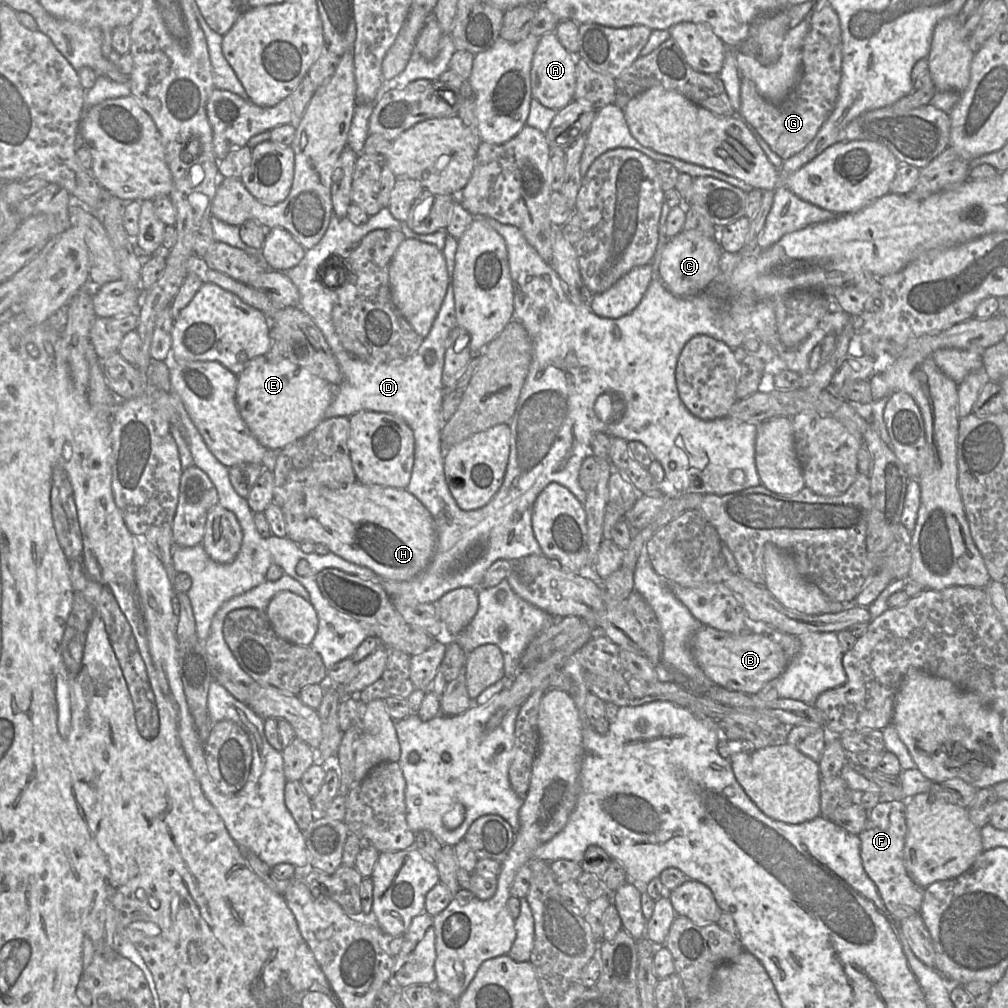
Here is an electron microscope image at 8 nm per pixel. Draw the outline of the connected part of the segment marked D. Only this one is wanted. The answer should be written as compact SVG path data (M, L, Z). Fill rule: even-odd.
M664 201L659 220L659 241L650 263L653 277L642 300L631 313L616 319L598 316L586 301L570 301L567 286L551 264L545 262L527 242L519 228L489 217L474 217L485 220L505 240L513 286L513 319L524 326L531 338L532 362L509 425L510 453L503 483L485 506L470 511L462 510L457 505L448 488L444 476L444 447L440 438L444 423L441 410L444 397L441 381L444 356L447 339L456 326L452 276L458 241L451 235L446 235L442 253L448 272L447 291L431 330L417 351L397 363L370 363L351 356L342 347L332 321L336 293L321 282L321 274L327 271L328 263L348 258L369 232L377 229L400 231L401 222L392 216L388 207L382 207L361 225L354 225L348 217L339 218L333 213L319 243L305 251L298 265L279 272L284 273L296 286L299 307L322 332L343 374L342 382L334 386L333 399L325 412L325 419L350 417L360 411L388 413L401 418L413 431L414 464L406 489L433 517L437 539L435 552L430 564L421 574L411 580L399 582L384 579L372 570L349 562L333 552L326 555L316 552L307 554L287 536L272 534L267 538L261 537L247 499L241 497L230 482L229 468L211 453L182 399L171 391L171 403L186 429L195 466L211 479L217 489L218 504L235 514L243 534L240 550L230 563L213 561L202 544L191 547L173 545L172 561L175 570L187 573L192 580L186 594L192 605L197 637L202 641L207 639L212 619L226 601L267 581L266 573L271 565L280 566L285 574L297 581L300 579L301 584L306 585L311 592L309 601L319 611L320 620L319 630L317 629L310 645L312 648L321 648L322 643L327 646L326 635L330 637L327 640L330 645L335 642L338 633L333 620L336 617L361 624L339 612L329 602L325 601L329 611L324 611L319 605L321 595L317 574L323 569L336 568L379 583L392 602L409 606L436 603L445 593L459 587L479 588L487 569L496 560L514 562L529 555L542 555L532 529L532 512L537 496L549 483L563 485L584 505L587 492L579 484L579 471L583 460L593 455L591 441L598 432L620 437L628 442L642 442L653 459L661 463L665 477L673 489L681 493L723 496L760 485L761 479L755 463L758 425L730 417L706 421L694 416L682 402L676 384L676 367L682 349L694 336L709 335L734 349L736 359L741 362L749 354L741 346L744 340L759 339L777 354L782 366L801 376L807 376L811 372L809 358L814 347L826 335L838 335L851 316L834 307L823 316L803 342L795 348L787 348L778 333L774 299L760 299L754 293L730 296L722 272L709 287L698 294L690 297L673 295L659 276L662 251L670 240L666 235L666 222L671 209ZM427 350L436 353L433 365L425 363L424 354ZM605 393L616 399L616 416L610 421L600 420L596 412L597 399ZM702 455L708 456L708 464L700 470L695 465ZM301 560L308 561L310 576L297 573L296 566Z

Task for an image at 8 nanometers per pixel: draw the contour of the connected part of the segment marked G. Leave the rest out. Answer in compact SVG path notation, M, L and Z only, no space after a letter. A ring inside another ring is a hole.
M828 1L812 15L810 29L802 47L801 78L782 103L769 102L760 95L752 80L741 78L741 106L738 116L751 129L755 129L783 160L803 150L834 110L842 73L842 46L839 18Z

